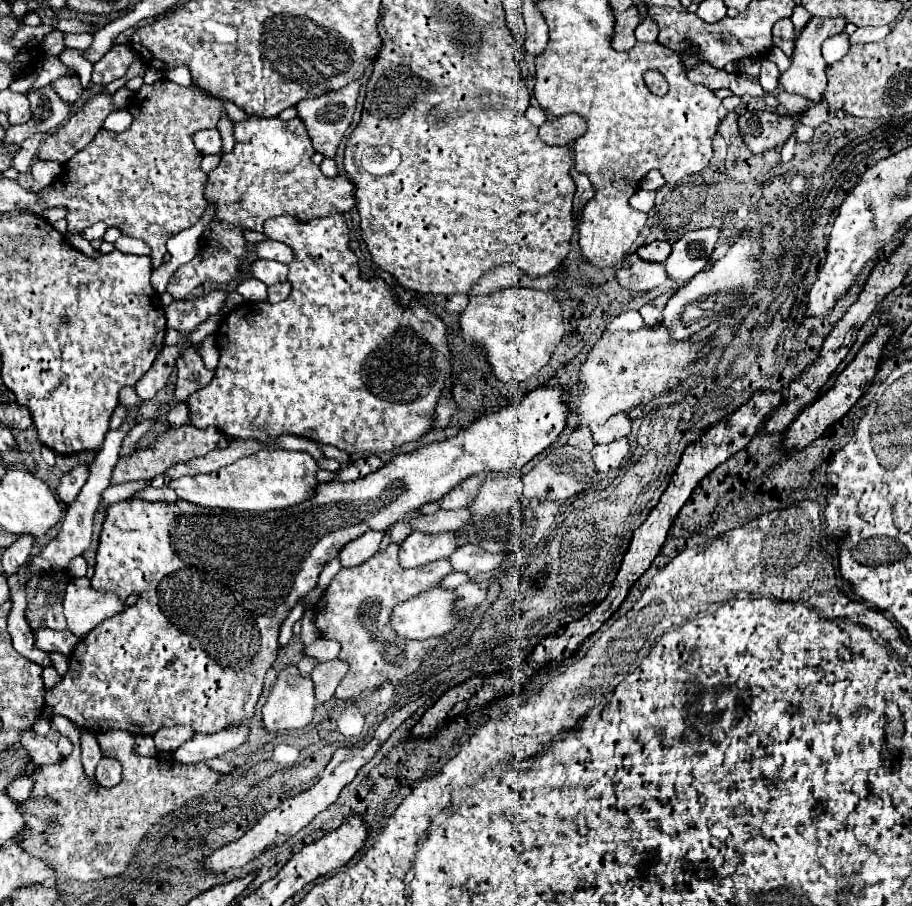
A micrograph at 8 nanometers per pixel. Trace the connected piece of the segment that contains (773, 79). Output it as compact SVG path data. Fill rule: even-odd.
M764 59L762 61L762 73L760 73L760 83L764 87L764 91L768 93L774 93L776 91L776 85L778 85L778 67L776 63L772 63L770 59Z

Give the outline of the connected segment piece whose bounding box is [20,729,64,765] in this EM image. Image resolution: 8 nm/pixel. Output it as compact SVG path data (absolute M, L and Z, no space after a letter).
M32 729L25 731L20 739L22 747L30 753L32 761L38 765L52 765L54 761L64 759L56 747L56 743L48 741L46 737L36 735Z

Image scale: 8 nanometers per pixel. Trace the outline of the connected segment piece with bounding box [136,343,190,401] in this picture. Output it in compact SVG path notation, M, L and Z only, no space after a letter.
M180 343L180 345L174 345L174 347L168 347L168 349L160 351L160 357L154 361L152 369L136 383L136 393L140 395L142 401L148 401L150 397L156 395L158 389L162 389L166 385L180 351L186 349L186 347L190 347L190 345Z

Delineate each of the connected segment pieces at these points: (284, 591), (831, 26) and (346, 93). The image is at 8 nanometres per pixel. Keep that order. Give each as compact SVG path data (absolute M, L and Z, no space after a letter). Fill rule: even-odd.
M552 385L552 387L538 387L530 391L524 399L516 403L508 403L500 407L500 411L482 415L474 423L470 423L466 429L460 429L458 435L452 439L446 439L442 443L432 443L426 447L420 447L418 451L406 453L406 455L396 455L390 463L386 463L382 469L376 473L370 473L362 479L356 481L332 481L332 483L320 483L318 491L314 497L308 501L282 509L282 511L266 511L266 513L242 513L242 511L224 511L224 509L208 509L208 507L198 507L194 503L186 503L182 499L166 505L142 501L142 499L130 499L122 503L114 503L106 507L106 519L102 523L102 533L100 533L100 543L96 551L96 573L92 577L92 587L100 591L112 591L118 597L128 597L128 595L138 595L138 603L134 607L128 607L124 613L114 615L112 619L106 619L98 629L90 631L74 649L70 655L70 669L62 677L62 681L56 685L56 689L46 691L46 707L52 715L64 715L70 721L74 721L80 729L92 731L92 733L104 733L110 729L122 729L132 735L154 735L160 727L174 727L174 725L190 725L196 733L218 733L226 727L232 725L242 725L254 717L254 707L262 695L264 687L264 675L272 667L278 655L278 631L282 621L288 617L290 609L308 593L316 587L318 575L322 567L338 555L338 551L350 543L352 539L358 539L366 531L388 531L394 523L406 519L410 513L418 511L426 503L434 503L442 499L448 491L452 491L458 483L472 475L488 473L488 471L508 471L516 467L524 467L530 459L534 459L538 453L548 449L558 435L566 429L566 419L570 415L568 403L566 403L566 391L562 385Z
M812 17L808 21L808 25L802 29L802 33L798 35L798 39L795 41L795 48L792 55L790 69L786 73L782 73L780 77L780 83L786 91L790 93L798 93L798 95L804 95L812 101L820 101L822 99L822 93L826 89L826 61L822 59L822 53L820 53L820 45L836 35L836 33L842 33L846 27L846 21L842 17L836 17L836 19L820 19L820 17Z
M352 81L346 87L342 87L340 91L330 91L330 93L324 93L320 97L314 97L314 99L304 99L296 105L298 117L306 123L306 129L308 129L308 135L312 139L314 149L324 153L324 157L334 157L336 155L336 147L338 147L340 139L344 137L344 131L352 123L352 113L356 109L358 89L360 89L358 81Z

